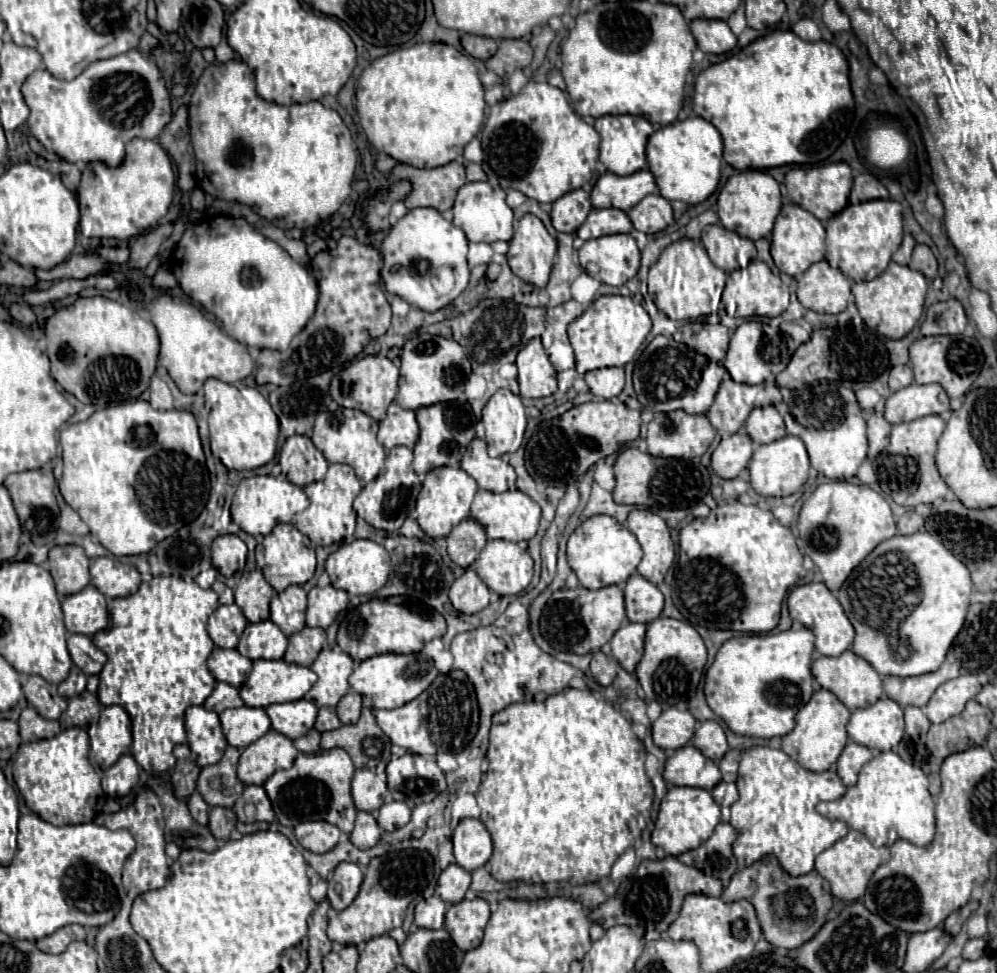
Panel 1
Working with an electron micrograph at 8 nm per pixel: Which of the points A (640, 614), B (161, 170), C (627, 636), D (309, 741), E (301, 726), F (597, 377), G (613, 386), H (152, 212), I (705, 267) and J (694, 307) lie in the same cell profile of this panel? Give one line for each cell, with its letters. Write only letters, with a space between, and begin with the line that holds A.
A
B H
C
D
E
F G
I J

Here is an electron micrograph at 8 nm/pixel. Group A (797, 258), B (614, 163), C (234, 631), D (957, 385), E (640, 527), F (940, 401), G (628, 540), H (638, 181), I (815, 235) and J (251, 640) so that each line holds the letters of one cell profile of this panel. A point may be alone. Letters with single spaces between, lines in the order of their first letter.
A I
B
C
D
E
F
G
H
J

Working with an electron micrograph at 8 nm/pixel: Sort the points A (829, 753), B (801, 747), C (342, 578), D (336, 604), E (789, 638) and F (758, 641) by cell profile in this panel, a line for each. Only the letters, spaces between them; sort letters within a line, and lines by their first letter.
A B
C
D
E F

